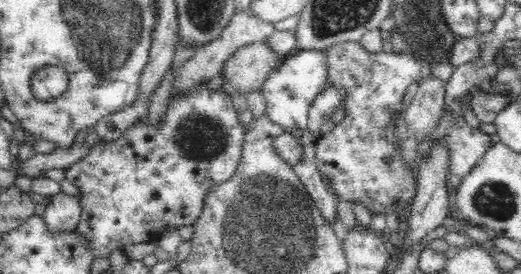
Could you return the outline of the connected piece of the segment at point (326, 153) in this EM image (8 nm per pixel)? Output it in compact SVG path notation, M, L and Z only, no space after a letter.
M348 41L335 44L333 47L325 49L329 66L328 83L332 86L337 86L340 90L343 90L345 99L343 100L342 110L346 112L346 118L344 118L344 120L342 120L339 124L336 124L336 126L334 126L334 130L330 130L329 133L321 134L321 137L317 142L316 158L318 168L321 170L324 178L328 179L328 184L330 188L332 188L332 192L334 192L334 194L344 200L360 200L360 202L362 202L362 204L364 204L364 206L366 206L369 210L376 210L376 212L382 212L382 214L384 214L388 204L394 204L394 208L404 208L408 202L412 203L415 198L416 190L414 190L414 176L412 175L412 172L410 172L410 169L404 165L404 160L402 160L400 151L398 151L396 134L394 133L394 119L396 110L401 110L404 91L408 88L408 86L410 86L410 84L415 84L417 82L421 76L421 67L424 66L425 63L421 60L421 58L418 58L413 52L411 52L411 50L406 50L406 52L396 52L393 50L386 52L381 50L376 53L366 53L360 45L360 42L357 43Z

